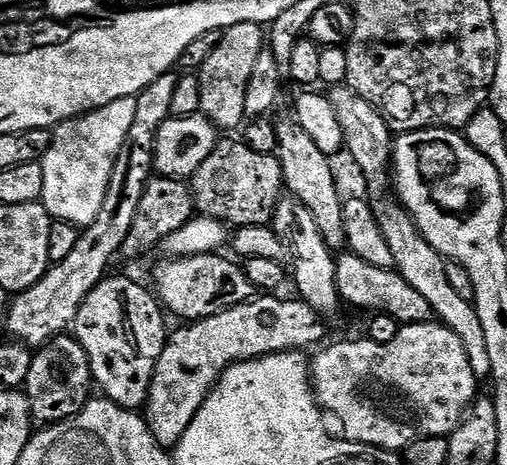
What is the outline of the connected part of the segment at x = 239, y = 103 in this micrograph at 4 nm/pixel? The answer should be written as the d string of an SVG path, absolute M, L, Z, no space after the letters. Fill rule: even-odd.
M240 23L231 25L223 31L223 39L216 45L211 55L203 61L200 70L196 72L201 98L200 114L207 116L217 127L218 132L233 133L246 122L245 106L247 105L247 84L251 81L251 73L259 62L259 53L267 49L267 31L260 23Z

